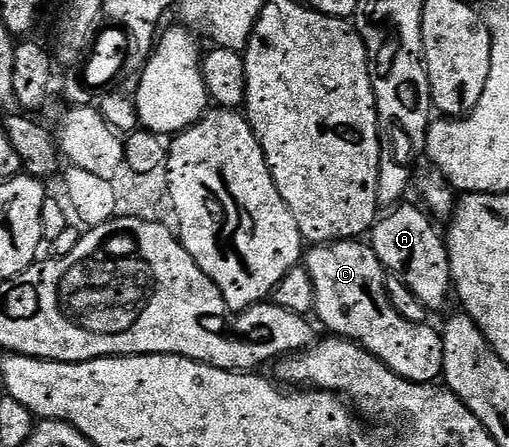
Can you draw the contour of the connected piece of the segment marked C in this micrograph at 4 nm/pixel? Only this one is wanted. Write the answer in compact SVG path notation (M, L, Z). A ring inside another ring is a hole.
M341 239L338 243L311 246L305 252L304 266L316 289L313 314L318 315L331 336L359 343L365 351L388 365L390 371L413 383L434 383L442 375L441 334L426 323L404 321L404 317L396 313L386 288L388 272L369 242Z

